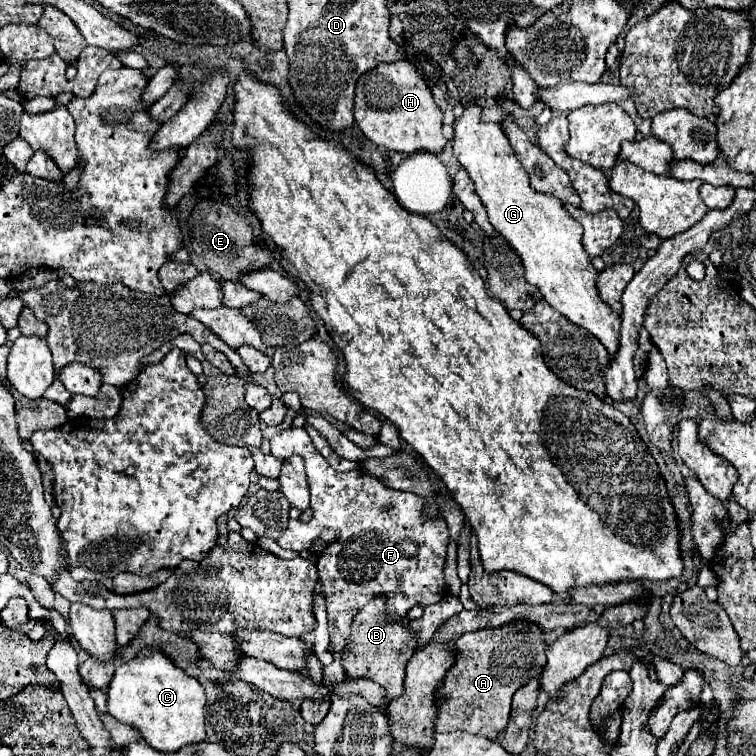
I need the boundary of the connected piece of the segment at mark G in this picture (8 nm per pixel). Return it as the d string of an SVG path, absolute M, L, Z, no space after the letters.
M467 94L459 104L463 106L463 114L453 124L453 154L475 182L477 194L487 208L489 222L521 256L527 282L537 286L543 298L567 320L597 336L609 354L615 356L621 320L619 314L611 312L597 294L597 270L591 266L581 244L581 224L569 216L563 202L555 196L535 192L529 186L529 176L511 150L503 128L493 122L483 122L479 98Z

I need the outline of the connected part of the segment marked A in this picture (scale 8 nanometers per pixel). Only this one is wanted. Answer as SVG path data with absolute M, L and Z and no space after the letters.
M513 620L503 628L483 628L467 632L449 642L457 656L455 666L449 670L439 696L439 714L435 732L469 732L495 740L509 722L509 708L513 694L531 678L539 678L543 670L547 642L543 628L527 620Z

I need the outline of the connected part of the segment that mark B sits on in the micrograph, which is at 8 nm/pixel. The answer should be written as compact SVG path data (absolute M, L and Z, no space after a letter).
M387 596L373 598L361 614L355 616L351 628L351 644L343 652L343 668L351 678L367 678L381 684L387 692L387 698L397 698L403 692L405 662L411 658L415 640L419 632L413 632L405 616L391 616L385 610Z

